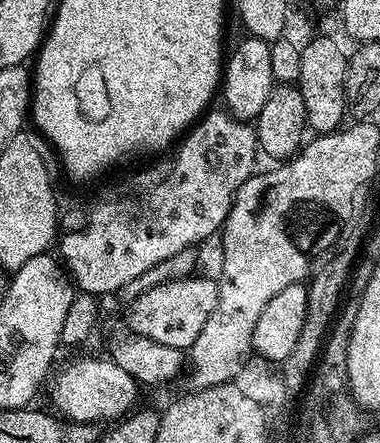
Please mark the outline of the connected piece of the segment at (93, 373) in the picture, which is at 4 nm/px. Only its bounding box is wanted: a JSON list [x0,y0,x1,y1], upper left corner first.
[50,357,140,423]

